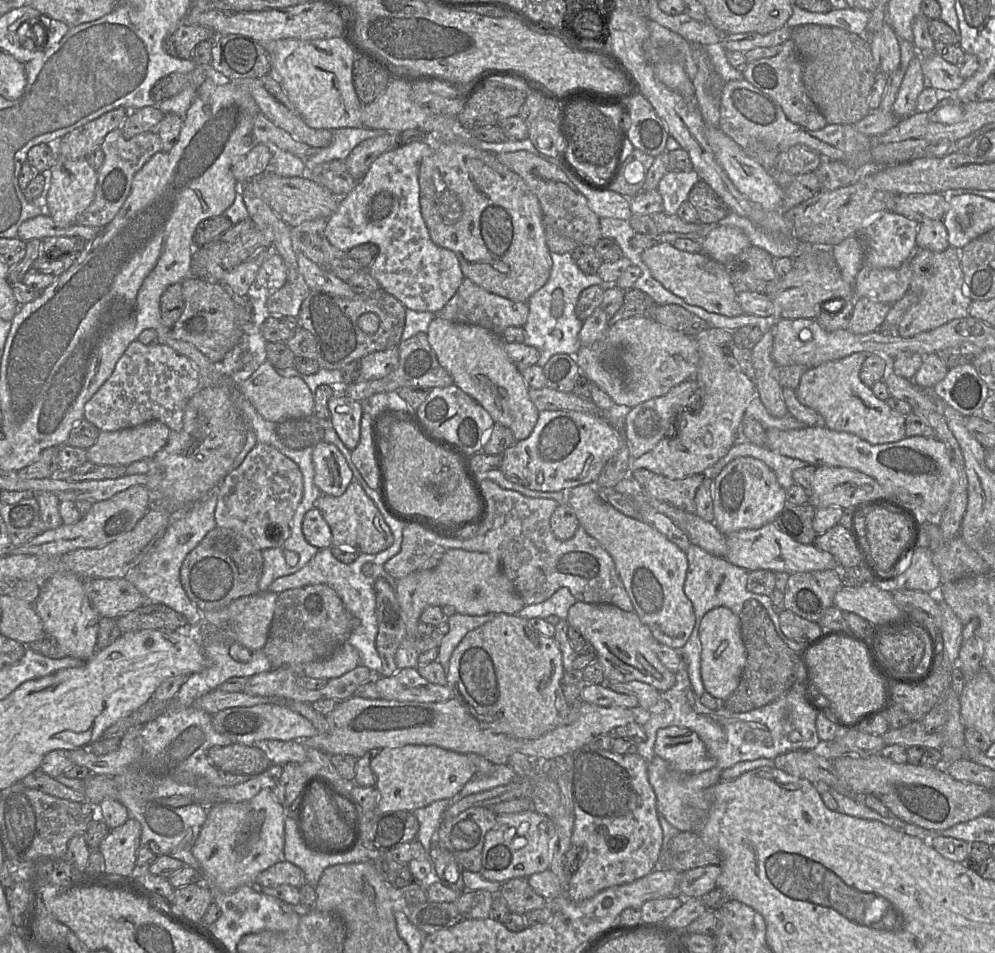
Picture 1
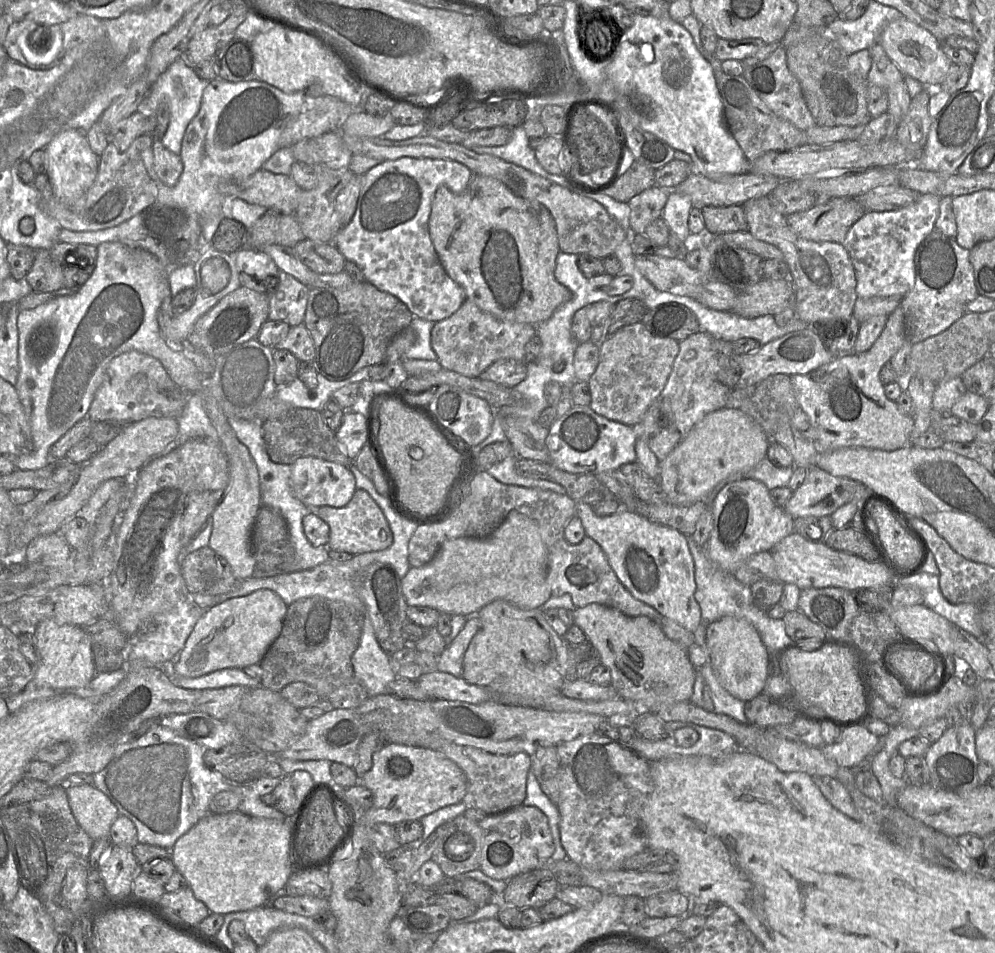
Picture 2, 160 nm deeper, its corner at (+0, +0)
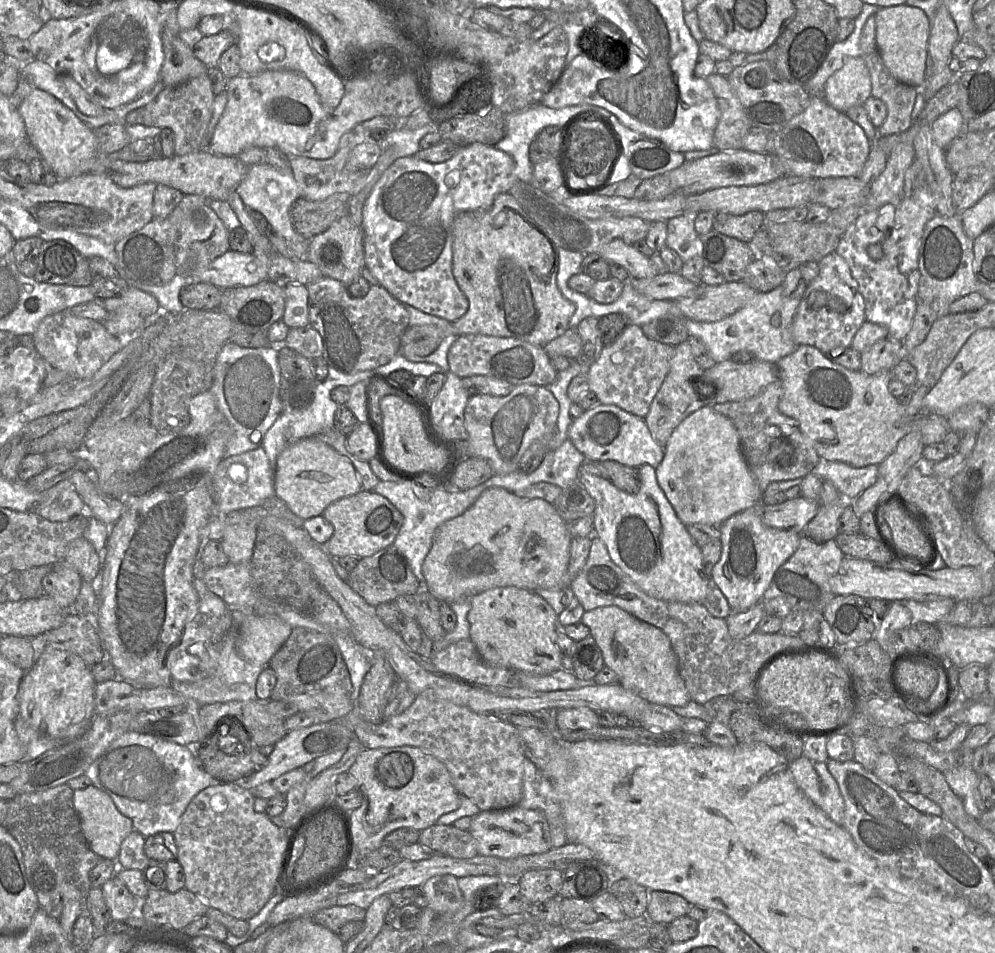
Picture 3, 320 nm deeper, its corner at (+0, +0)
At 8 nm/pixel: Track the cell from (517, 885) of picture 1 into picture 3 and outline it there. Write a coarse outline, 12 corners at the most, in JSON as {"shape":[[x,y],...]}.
{"shape":[[532,869],[518,878],[529,903],[558,898],[563,871]]}

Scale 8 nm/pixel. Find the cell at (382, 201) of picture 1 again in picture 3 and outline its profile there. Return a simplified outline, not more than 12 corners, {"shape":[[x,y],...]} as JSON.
{"shape":[[474,143],[400,157],[363,207],[365,268],[454,322],[457,214],[489,210],[514,161]]}

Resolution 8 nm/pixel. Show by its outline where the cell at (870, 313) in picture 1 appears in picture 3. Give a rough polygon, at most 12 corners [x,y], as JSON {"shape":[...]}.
{"shape":[[888,337],[860,353],[861,371],[891,371],[905,359],[901,342]]}

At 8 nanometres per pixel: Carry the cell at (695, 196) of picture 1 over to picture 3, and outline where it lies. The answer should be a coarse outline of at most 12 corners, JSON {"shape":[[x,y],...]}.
{"shape":[[716,213],[713,230],[752,244],[765,213]]}

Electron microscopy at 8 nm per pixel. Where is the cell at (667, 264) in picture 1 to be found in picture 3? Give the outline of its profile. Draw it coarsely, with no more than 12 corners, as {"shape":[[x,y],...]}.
{"shape":[[621,239],[598,254],[624,267],[631,278],[659,274],[649,257]]}

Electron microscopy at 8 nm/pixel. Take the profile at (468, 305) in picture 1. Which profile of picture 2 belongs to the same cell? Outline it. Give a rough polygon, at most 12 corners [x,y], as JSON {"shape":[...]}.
{"shape":[[466,299],[434,324],[443,369],[479,377],[501,359],[528,363],[536,326]]}

